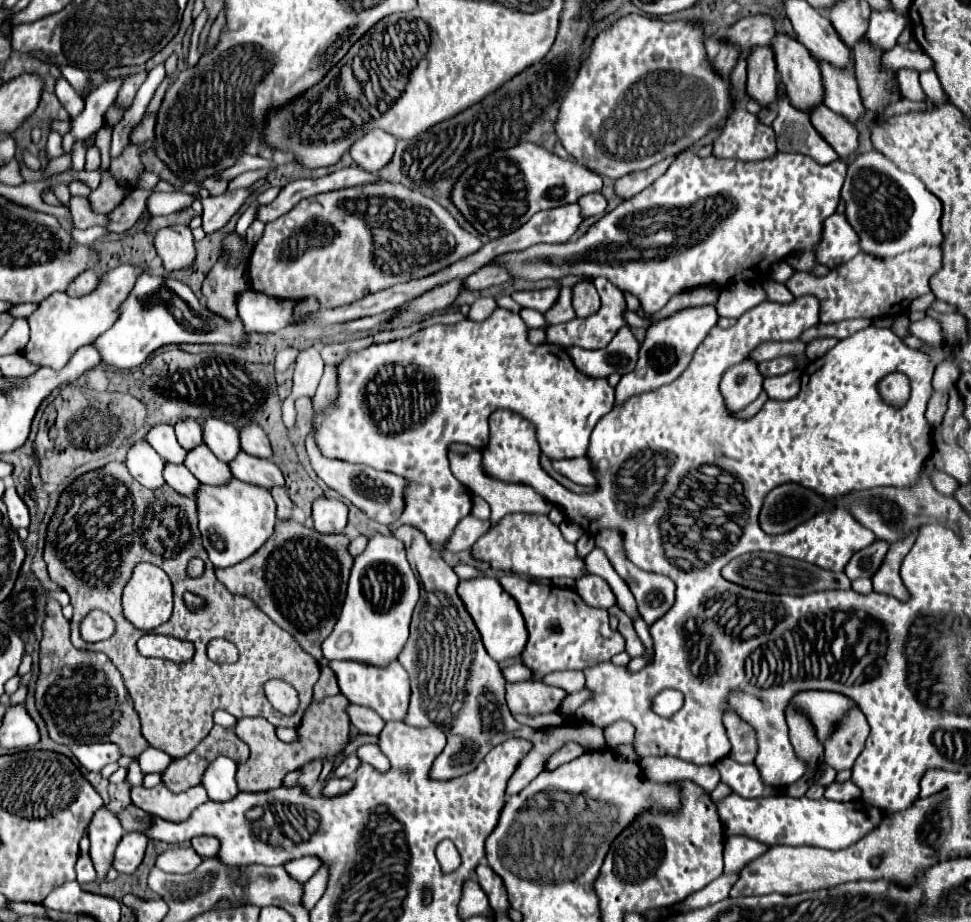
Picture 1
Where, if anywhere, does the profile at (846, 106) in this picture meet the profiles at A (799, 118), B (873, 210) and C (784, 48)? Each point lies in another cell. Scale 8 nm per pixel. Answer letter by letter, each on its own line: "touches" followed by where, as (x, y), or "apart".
A: apart
B: apart
C: touches (822, 82)

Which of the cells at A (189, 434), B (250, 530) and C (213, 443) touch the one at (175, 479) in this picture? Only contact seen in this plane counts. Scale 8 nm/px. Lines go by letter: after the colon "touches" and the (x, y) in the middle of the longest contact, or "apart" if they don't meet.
A: apart
B: touches (198, 491)
C: apart

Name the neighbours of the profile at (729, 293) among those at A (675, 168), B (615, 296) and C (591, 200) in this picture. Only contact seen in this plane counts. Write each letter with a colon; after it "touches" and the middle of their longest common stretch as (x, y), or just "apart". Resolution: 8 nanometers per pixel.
A: touches (742, 280)
B: apart
C: apart

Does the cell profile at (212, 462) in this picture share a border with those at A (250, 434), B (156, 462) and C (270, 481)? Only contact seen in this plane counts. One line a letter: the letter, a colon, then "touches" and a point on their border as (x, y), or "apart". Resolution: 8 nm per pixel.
A: apart
B: apart
C: touches (231, 471)

